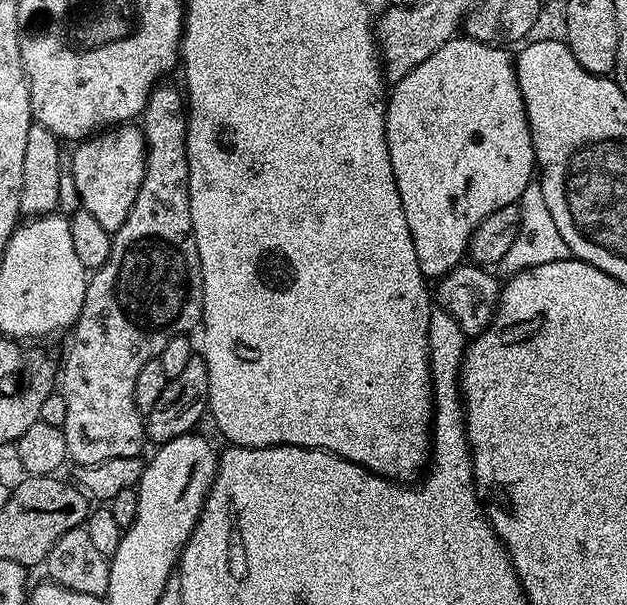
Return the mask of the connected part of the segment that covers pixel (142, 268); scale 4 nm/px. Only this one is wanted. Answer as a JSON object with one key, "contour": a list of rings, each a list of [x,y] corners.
{"contour":[[[159,83],[151,91],[151,95],[145,104],[145,110],[141,112],[139,118],[139,128],[145,134],[145,170],[143,171],[143,181],[139,183],[139,193],[135,195],[135,203],[117,232],[112,234],[109,243],[109,254],[107,263],[99,267],[88,278],[85,287],[85,298],[81,314],[77,317],[69,337],[69,350],[65,353],[65,362],[59,365],[59,392],[67,403],[67,419],[63,419],[61,430],[67,439],[68,460],[74,461],[80,467],[90,465],[102,465],[107,463],[107,459],[127,459],[128,457],[141,457],[141,448],[147,445],[145,435],[145,417],[141,409],[135,403],[135,379],[139,379],[139,371],[143,371],[143,363],[158,360],[167,347],[167,343],[173,337],[188,334],[188,329],[196,330],[201,323],[201,308],[203,307],[203,275],[201,274],[201,264],[199,263],[199,251],[193,238],[193,228],[191,227],[191,207],[189,206],[189,168],[187,167],[187,147],[185,146],[185,132],[187,131],[187,106],[183,100],[183,93],[180,88],[169,83]]]}

